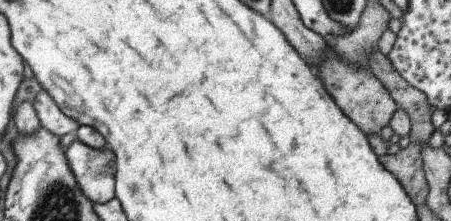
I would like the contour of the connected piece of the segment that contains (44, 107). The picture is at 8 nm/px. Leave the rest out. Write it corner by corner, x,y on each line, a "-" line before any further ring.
41,89
36,98
34,98
33,106
37,112
41,126
46,127
48,132
54,132
56,136
64,136
64,134
76,133
79,124
66,116
58,104
52,100
52,96

